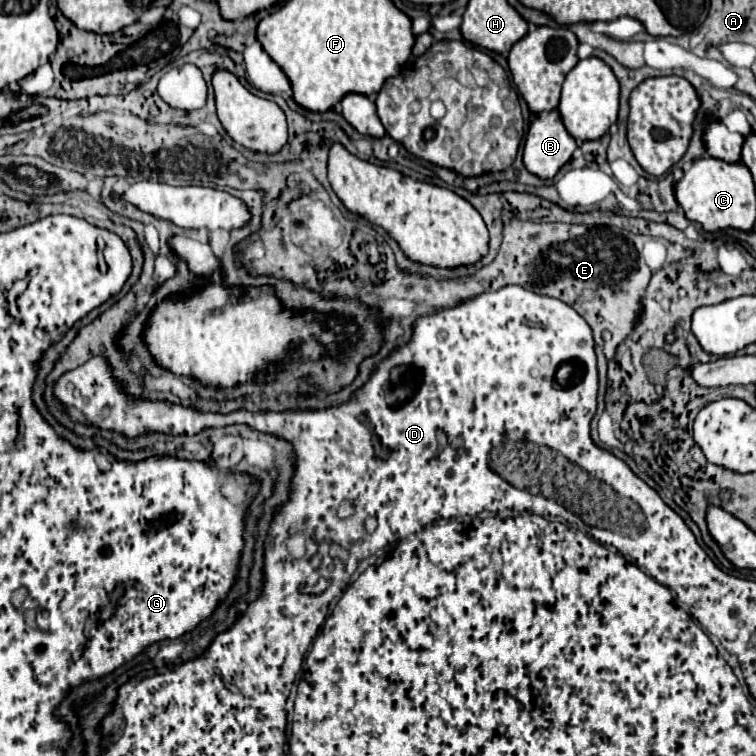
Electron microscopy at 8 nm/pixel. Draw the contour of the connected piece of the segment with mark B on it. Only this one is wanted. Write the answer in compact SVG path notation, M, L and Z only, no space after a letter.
M550 110L530 122L524 144L524 166L540 178L554 178L576 148L578 144L564 128L560 112Z

